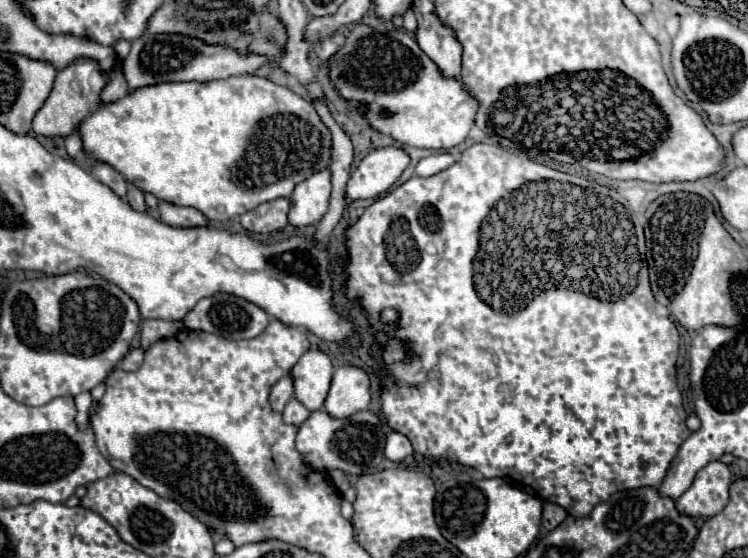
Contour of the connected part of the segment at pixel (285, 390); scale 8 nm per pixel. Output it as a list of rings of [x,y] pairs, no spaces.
[[[282,377],[270,391],[270,407],[274,413],[282,413],[284,405],[292,399],[294,387],[292,387],[292,379],[290,377]]]

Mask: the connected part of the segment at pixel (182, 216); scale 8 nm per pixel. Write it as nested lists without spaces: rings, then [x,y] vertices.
[[[160,201],[160,215],[162,215],[164,223],[174,225],[174,227],[182,227],[182,229],[208,225],[208,219],[206,219],[198,209],[178,207],[178,205],[164,203],[164,201]]]

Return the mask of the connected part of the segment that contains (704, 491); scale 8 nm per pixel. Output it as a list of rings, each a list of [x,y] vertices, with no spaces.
[[[710,461],[702,467],[690,489],[676,501],[676,509],[688,517],[714,517],[728,503],[728,485],[732,477],[724,463]]]

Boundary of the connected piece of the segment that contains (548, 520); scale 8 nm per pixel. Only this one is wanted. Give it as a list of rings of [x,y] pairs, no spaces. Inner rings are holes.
[[[544,503],[544,513],[542,513],[542,527],[546,531],[552,531],[556,529],[566,517],[566,511],[560,507],[560,505],[554,505],[554,503]]]

